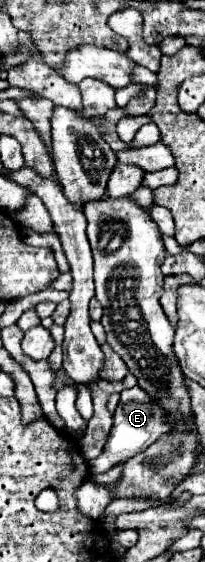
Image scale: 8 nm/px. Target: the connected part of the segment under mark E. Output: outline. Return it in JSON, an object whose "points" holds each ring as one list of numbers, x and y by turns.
{"points":[[133,386,129,390,123,390,121,392,119,406,113,412,113,428,111,428,109,440,105,444,105,450,103,450,103,454,99,458,95,458,95,460,89,462,91,474,107,472,109,468,117,466,119,462,125,462,131,456,143,452,159,436,167,434,169,428,173,428,173,424,169,424,169,420,165,420,165,412,161,412,161,406,159,404,153,404,153,398,147,396,139,386]]}

